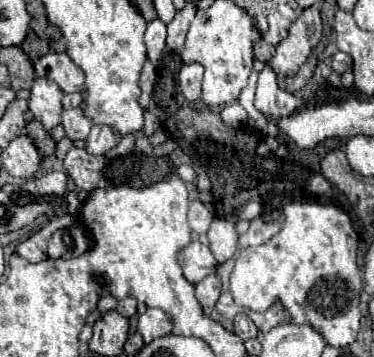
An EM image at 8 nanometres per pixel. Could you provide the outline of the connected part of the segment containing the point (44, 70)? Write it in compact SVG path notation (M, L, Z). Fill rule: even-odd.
M47 54L35 62L37 76L49 78L59 84L63 92L83 92L85 76L83 70L67 54Z

